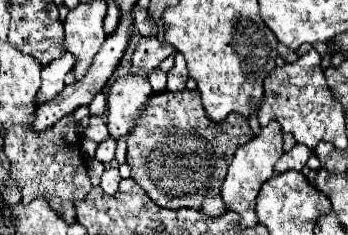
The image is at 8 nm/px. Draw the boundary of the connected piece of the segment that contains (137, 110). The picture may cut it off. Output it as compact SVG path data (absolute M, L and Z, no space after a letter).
M127 74L111 86L107 94L107 128L111 138L119 140L133 130L151 94L153 90L145 76Z

